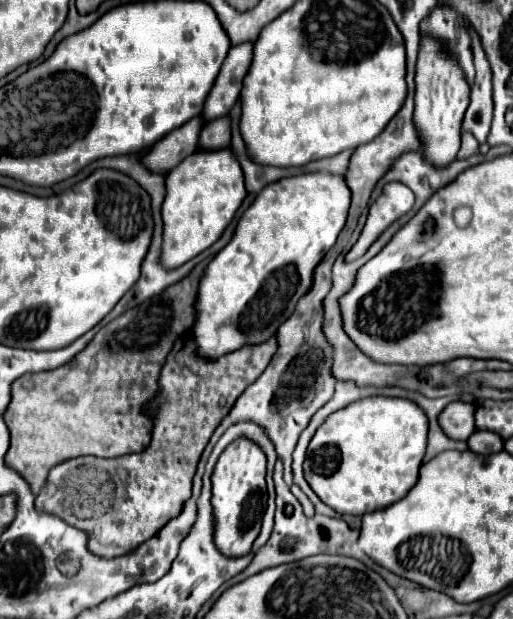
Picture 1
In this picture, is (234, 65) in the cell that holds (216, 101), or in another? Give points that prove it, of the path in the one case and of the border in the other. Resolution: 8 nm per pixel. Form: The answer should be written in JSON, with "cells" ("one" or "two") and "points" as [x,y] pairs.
{"cells":"one","points":[[223,83]]}

